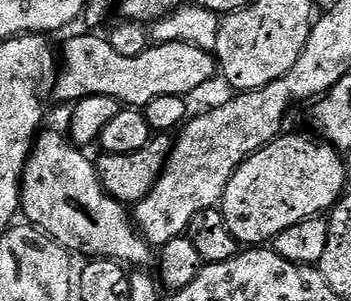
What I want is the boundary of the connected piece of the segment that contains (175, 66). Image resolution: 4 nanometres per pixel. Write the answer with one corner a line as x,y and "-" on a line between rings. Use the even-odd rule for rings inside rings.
99,34
76,35
64,47
64,59
62,55
62,66
55,76
56,95
60,99
72,99
79,101
91,95
102,97
114,97
121,105
127,105
132,109
143,109
148,106
154,97
166,97
167,95
191,96
191,91
204,87
212,78
217,78
218,64
215,54
211,51
204,51
200,47
186,43
156,43
149,46
138,57
122,57
114,49
107,38
99,39

